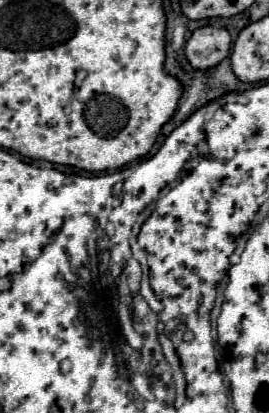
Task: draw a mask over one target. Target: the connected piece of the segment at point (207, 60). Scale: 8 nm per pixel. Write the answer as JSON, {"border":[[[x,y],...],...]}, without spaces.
{"border":[[[205,25],[201,29],[195,29],[191,39],[185,45],[185,57],[191,63],[193,69],[207,71],[217,67],[231,49],[231,37],[221,27]]]}

